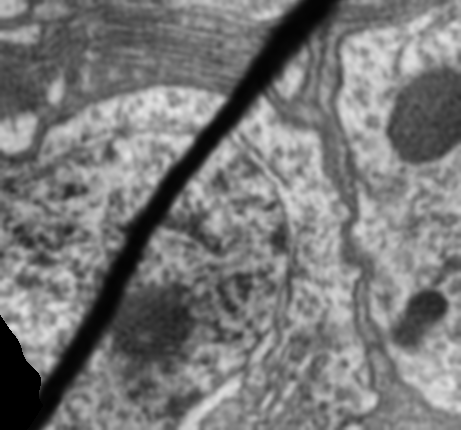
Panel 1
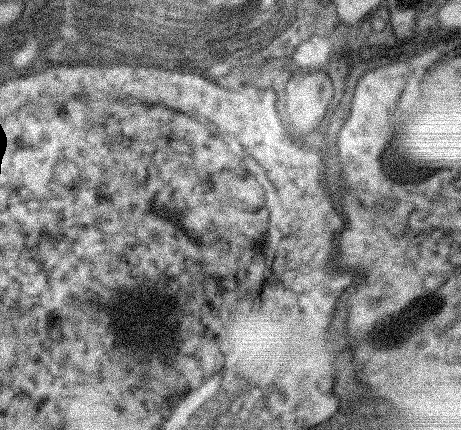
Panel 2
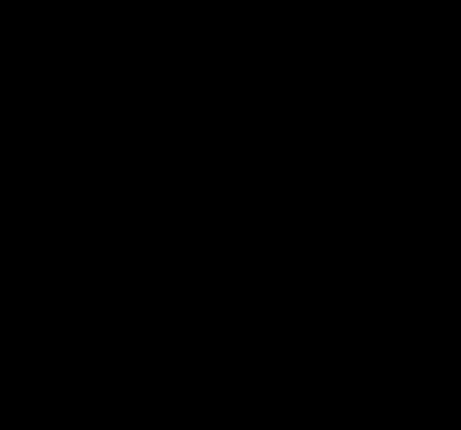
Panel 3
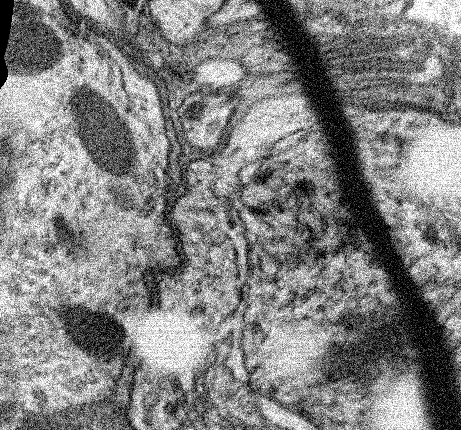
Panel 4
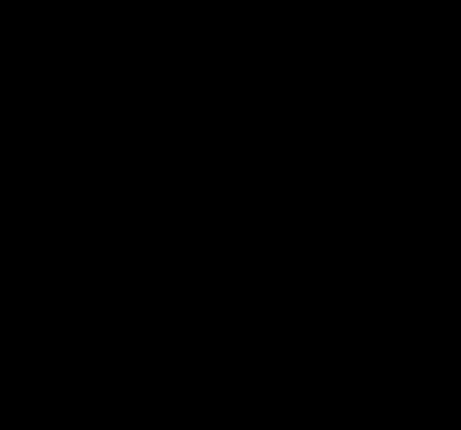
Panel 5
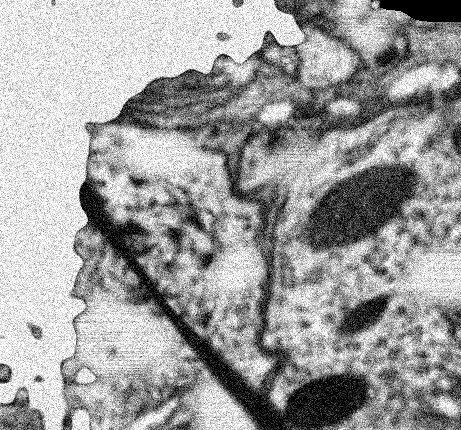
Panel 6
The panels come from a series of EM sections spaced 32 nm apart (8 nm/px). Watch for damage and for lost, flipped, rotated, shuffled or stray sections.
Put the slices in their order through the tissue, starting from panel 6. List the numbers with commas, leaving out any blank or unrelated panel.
6, 4, 2, 1

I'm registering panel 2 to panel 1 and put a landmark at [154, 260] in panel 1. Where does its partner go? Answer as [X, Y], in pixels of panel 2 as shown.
[144, 249]

